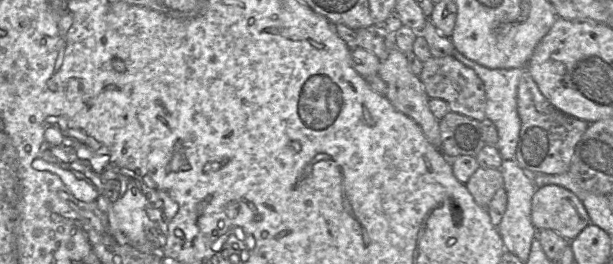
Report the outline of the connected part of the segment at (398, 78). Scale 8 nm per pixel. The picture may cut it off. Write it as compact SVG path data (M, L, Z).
M393 50L385 60L381 60L377 75L386 83L387 92L385 97L394 108L411 118L422 130L426 139L437 149L441 146L439 120L429 108L429 97L419 77L412 73L405 54L399 50Z

